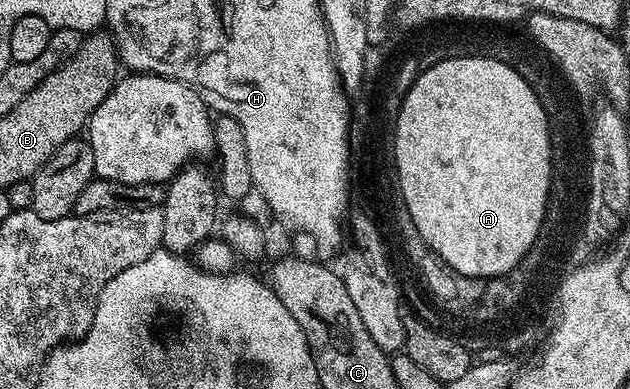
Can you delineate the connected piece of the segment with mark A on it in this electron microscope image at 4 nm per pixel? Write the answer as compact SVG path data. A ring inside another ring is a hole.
M478 60L446 61L439 67L432 67L428 74L407 93L403 116L399 121L397 156L399 160L399 185L405 186L407 210L413 211L415 226L421 227L423 241L428 241L431 249L439 252L439 257L447 260L447 265L461 267L468 275L494 275L505 271L505 267L515 265L517 255L529 247L533 231L537 231L537 219L541 219L541 199L545 199L545 171L549 171L549 159L545 159L545 129L541 115L535 109L532 97L527 97L527 88L503 66L494 62Z

